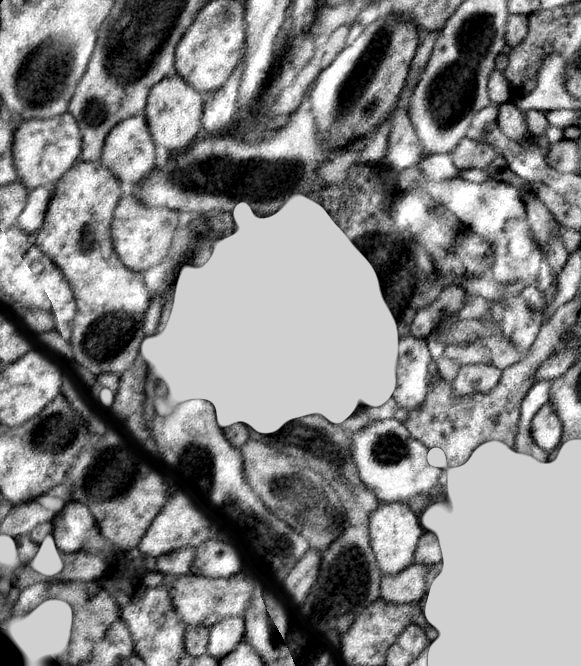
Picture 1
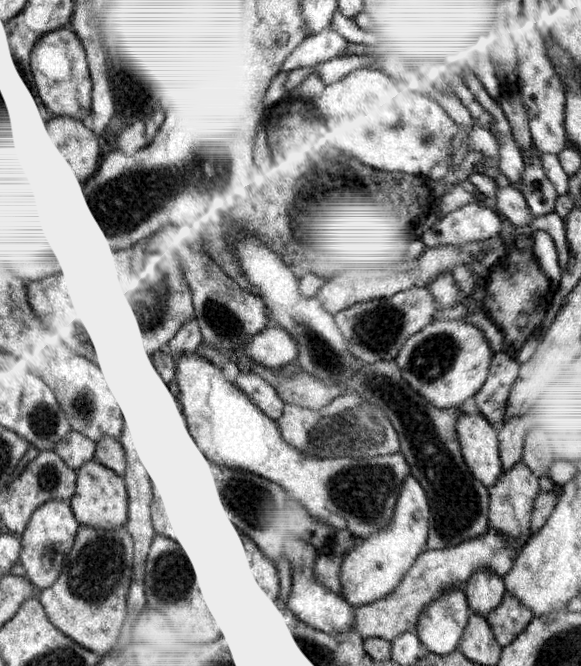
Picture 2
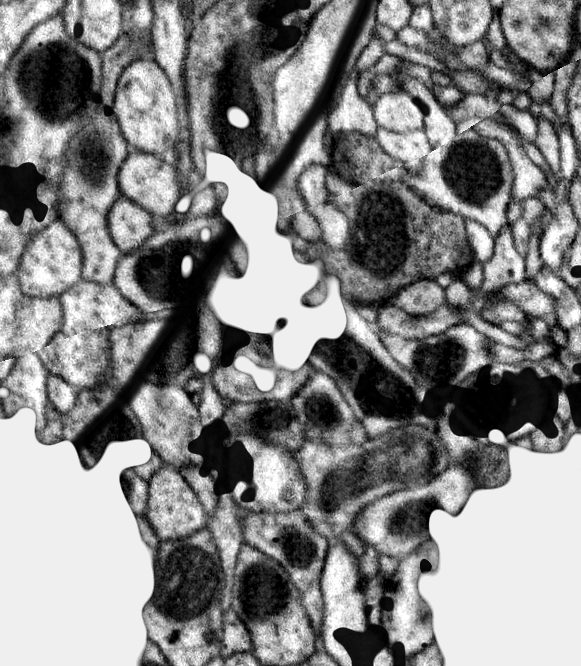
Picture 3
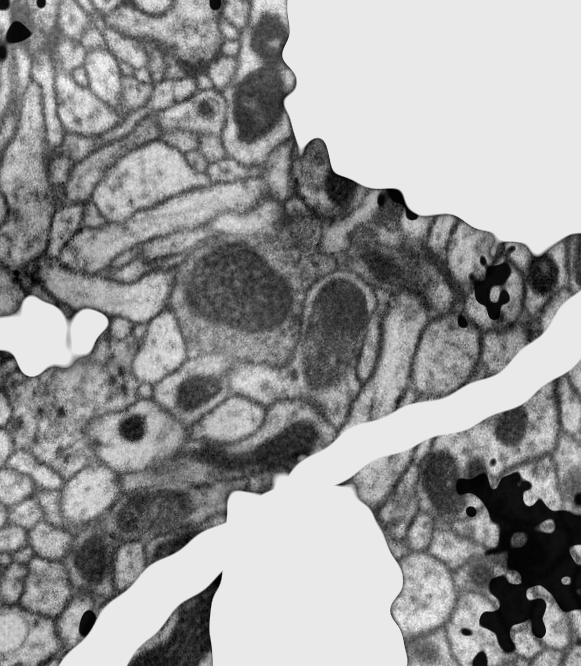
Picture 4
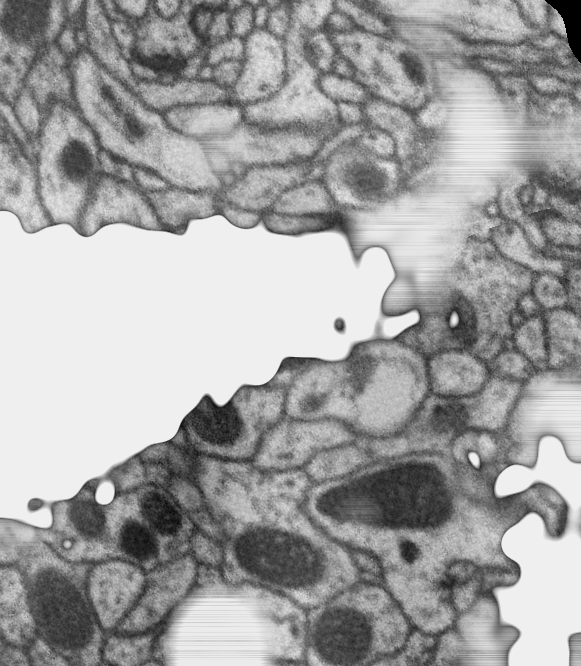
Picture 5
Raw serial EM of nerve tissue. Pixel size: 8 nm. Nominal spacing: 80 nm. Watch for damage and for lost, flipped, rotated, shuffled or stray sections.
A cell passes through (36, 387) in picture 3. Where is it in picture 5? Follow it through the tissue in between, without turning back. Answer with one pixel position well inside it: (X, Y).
(14, 621)

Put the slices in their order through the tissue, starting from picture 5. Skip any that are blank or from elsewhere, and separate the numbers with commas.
5, 4, 1, 2, 3

